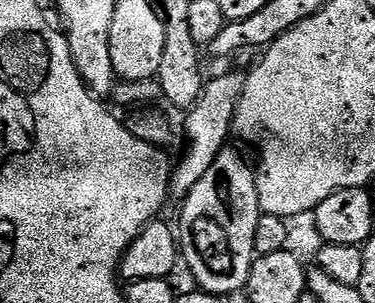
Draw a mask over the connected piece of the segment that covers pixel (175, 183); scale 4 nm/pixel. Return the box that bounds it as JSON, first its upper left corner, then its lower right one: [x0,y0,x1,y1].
[169,70,247,201]

